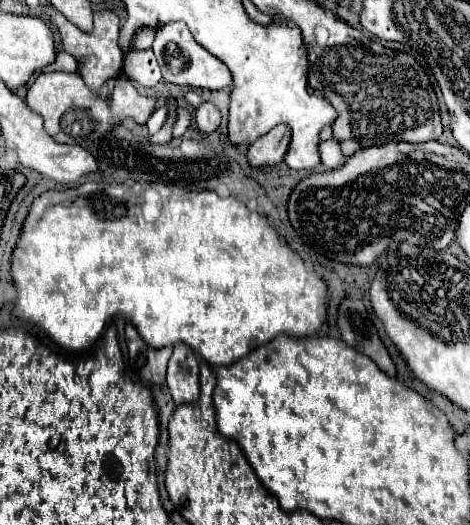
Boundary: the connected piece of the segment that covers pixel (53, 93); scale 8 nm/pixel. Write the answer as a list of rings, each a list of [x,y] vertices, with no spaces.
[[[40,73],[34,81],[34,85],[28,89],[26,105],[40,113],[44,117],[44,127],[48,135],[58,135],[58,143],[74,143],[80,147],[88,147],[94,139],[100,139],[106,131],[110,131],[114,125],[122,123],[124,119],[134,119],[136,123],[146,123],[154,109],[154,97],[140,95],[132,81],[120,75],[120,83],[116,83],[114,93],[108,101],[100,99],[100,95],[92,93],[82,77],[76,73]]]

